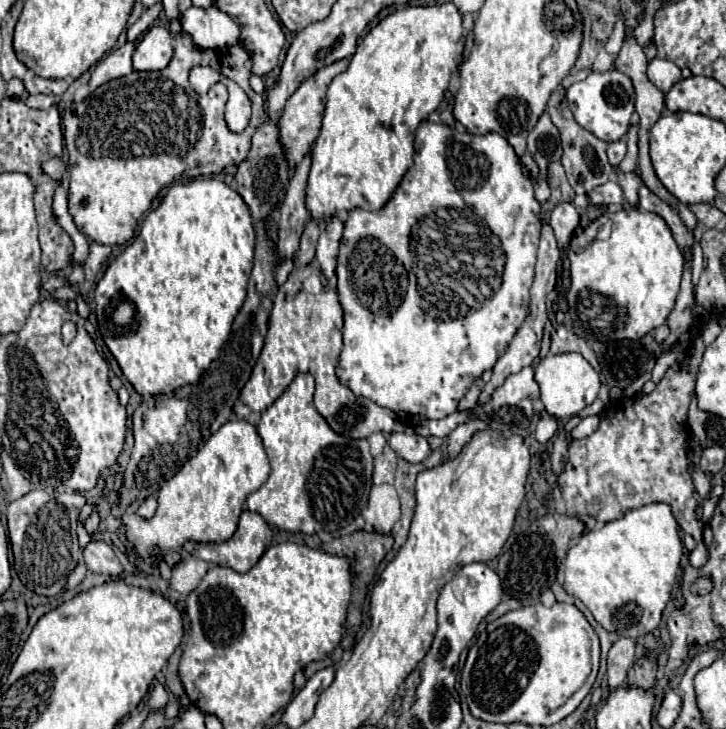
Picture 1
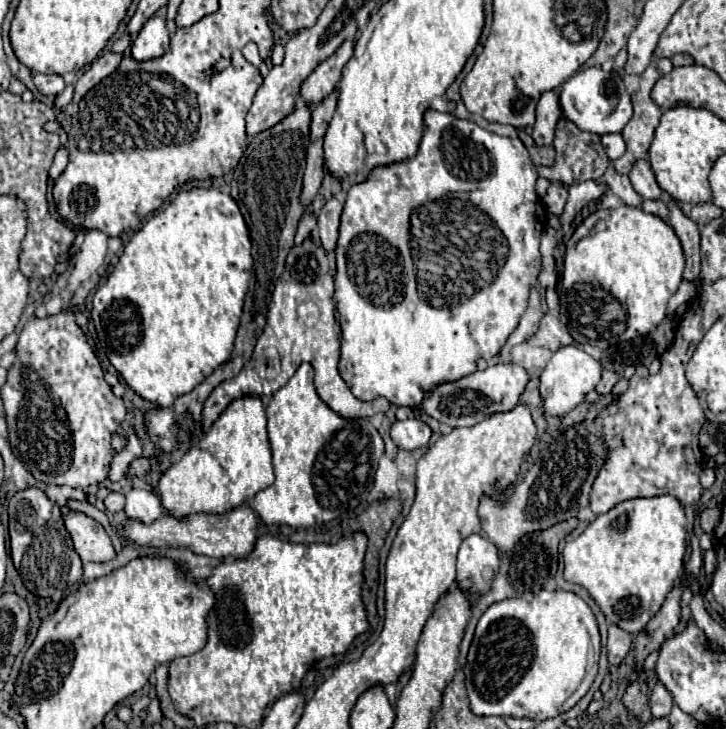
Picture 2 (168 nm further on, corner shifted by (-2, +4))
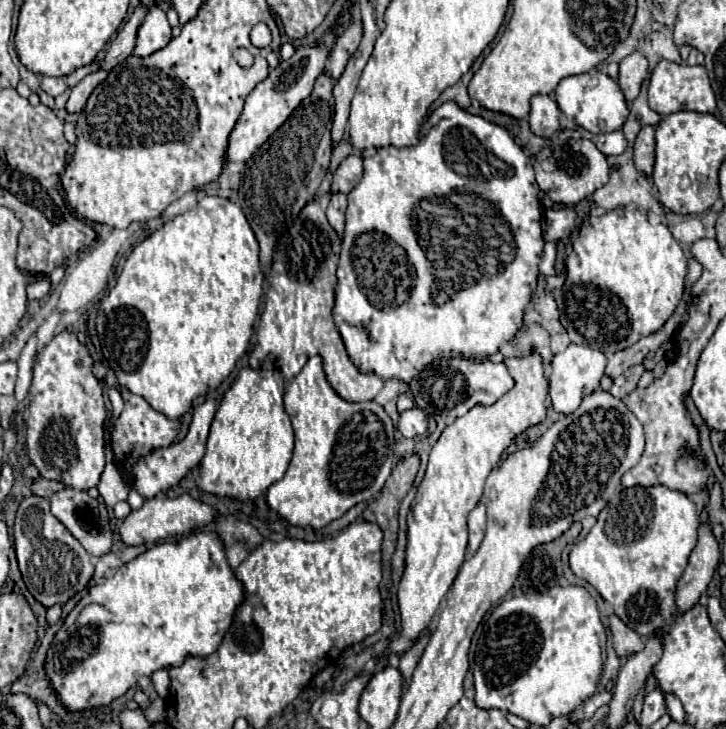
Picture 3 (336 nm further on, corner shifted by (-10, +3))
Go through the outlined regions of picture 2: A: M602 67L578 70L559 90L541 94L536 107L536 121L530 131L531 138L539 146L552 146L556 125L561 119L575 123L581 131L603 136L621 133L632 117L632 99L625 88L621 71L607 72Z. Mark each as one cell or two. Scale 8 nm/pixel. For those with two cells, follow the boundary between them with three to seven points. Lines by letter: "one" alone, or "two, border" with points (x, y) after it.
A: two, border (558, 90), (559, 106), (563, 118)

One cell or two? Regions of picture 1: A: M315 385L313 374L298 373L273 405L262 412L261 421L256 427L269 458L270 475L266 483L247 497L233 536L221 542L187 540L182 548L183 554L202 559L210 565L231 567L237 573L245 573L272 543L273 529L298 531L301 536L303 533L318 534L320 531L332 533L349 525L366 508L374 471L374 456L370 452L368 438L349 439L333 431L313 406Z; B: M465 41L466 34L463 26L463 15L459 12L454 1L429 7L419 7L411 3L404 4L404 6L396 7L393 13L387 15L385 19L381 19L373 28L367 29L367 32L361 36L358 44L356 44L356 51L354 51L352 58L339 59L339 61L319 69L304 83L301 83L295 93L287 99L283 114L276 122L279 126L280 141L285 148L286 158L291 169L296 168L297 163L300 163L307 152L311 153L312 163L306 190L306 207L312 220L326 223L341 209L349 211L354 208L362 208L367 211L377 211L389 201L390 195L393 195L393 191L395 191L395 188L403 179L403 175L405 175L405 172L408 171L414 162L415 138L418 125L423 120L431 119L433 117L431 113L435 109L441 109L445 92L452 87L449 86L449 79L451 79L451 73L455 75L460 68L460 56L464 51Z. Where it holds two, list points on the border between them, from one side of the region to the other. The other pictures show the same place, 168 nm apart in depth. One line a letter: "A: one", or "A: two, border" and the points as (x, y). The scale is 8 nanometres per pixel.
A: two, border (245, 509), (256, 512), (273, 528)
B: two, border (350, 58), (344, 69), (328, 84), (321, 125), (310, 151)

